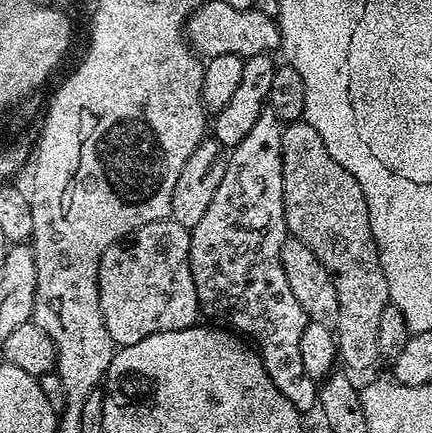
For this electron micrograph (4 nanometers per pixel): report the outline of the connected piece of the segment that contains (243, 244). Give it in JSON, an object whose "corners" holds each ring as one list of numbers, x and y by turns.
{"corners":[[270,106,259,113,259,121,251,128,251,133,239,141,239,145,228,152,229,164,223,173,223,181,219,181,219,189,215,189,215,197,211,197,211,206,199,225,189,232,189,264,191,277,195,281,197,301,202,312,205,311,213,319,226,319,234,332,251,340,252,346,261,356,261,364,267,369,267,377,291,401,297,411,308,413,318,406,318,380,307,375,300,357,300,341,306,325,303,305,295,301,295,293,291,293,291,285,287,285,287,273,283,273,281,250,289,235,289,226,285,220,283,205,283,145,281,144,281,128,283,124]]}

